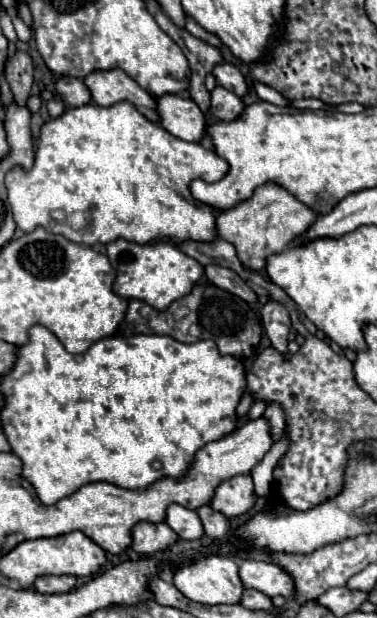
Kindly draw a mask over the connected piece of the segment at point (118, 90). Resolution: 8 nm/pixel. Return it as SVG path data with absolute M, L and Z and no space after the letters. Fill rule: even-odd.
M122 69L94 71L84 79L84 83L90 89L96 105L110 107L120 101L130 101L146 119L160 123L156 99L148 91L144 91L132 77L128 77Z

